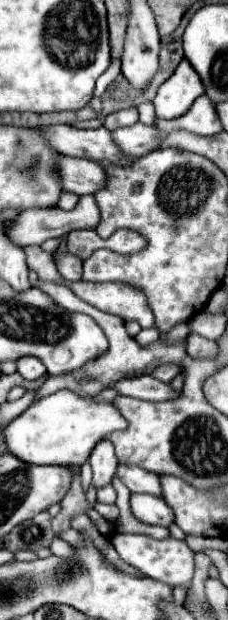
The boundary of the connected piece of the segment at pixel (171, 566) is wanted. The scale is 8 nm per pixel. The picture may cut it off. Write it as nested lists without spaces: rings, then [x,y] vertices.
[[[114,535],[112,537],[112,545],[116,547],[118,555],[132,567],[136,567],[138,571],[142,571],[146,577],[162,581],[170,587],[184,587],[186,593],[190,593],[190,585],[192,585],[192,571],[194,571],[194,553],[188,549],[188,545],[184,541],[176,541],[176,539],[152,539],[148,535]]]

